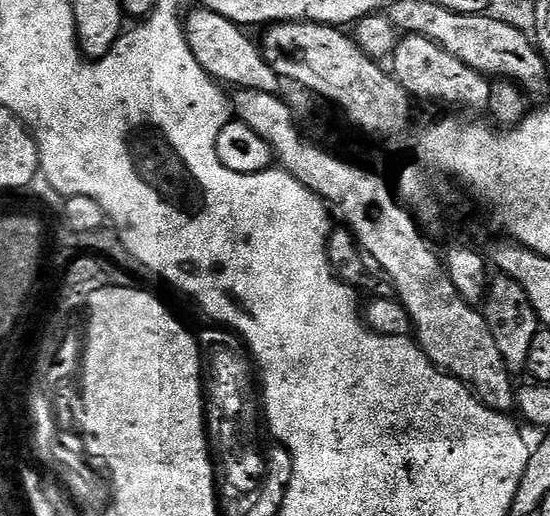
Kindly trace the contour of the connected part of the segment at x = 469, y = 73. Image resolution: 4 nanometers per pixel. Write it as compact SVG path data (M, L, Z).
M404 34L391 52L391 62L390 73L413 99L436 102L441 98L444 102L457 102L464 110L488 110L493 83L474 68L462 64L458 56L450 56L450 52L434 44L434 40L426 40L426 36Z

